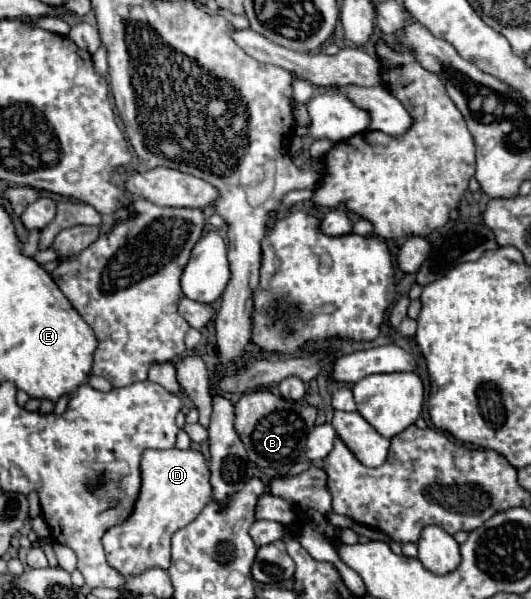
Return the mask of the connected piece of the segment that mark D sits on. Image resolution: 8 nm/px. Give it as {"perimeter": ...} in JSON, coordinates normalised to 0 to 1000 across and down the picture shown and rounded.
{"perimeter":[[[273,751],[266,768],[269,808],[254,855],[194,895],[194,915],[205,942],[228,958],[266,958],[277,948],[318,948],[322,895],[363,871],[371,858],[401,835],[394,805],[397,785],[375,751]]]}

